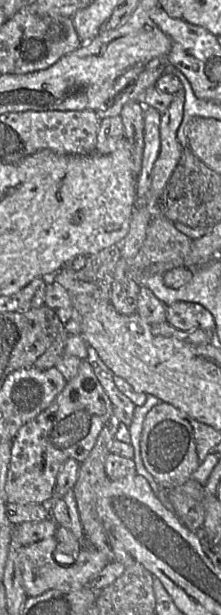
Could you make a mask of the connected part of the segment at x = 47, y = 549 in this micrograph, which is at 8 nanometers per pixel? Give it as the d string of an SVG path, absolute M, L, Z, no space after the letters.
M54 536L36 543L20 547L19 561L25 592L28 597L41 595L48 590L69 591L86 586L105 566L113 562L106 553L99 551L89 544L79 553L72 564L62 565L55 561L54 551L57 541Z

